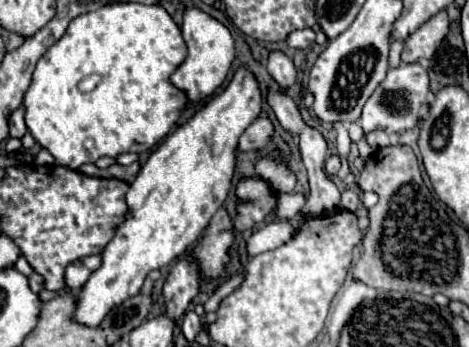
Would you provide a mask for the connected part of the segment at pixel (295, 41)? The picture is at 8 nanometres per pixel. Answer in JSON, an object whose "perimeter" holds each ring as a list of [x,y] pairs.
{"perimeter":[[[297,29],[287,37],[287,45],[295,49],[305,49],[315,41],[315,31],[313,29]]]}

